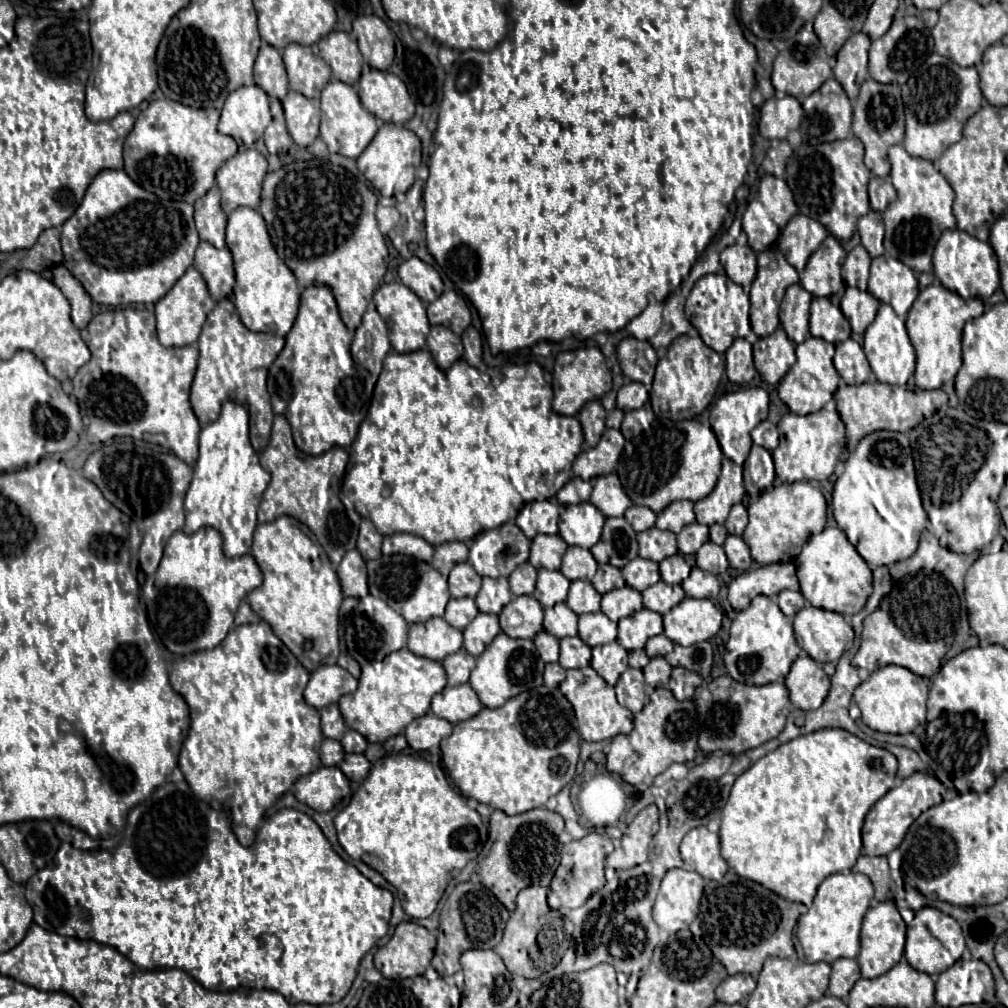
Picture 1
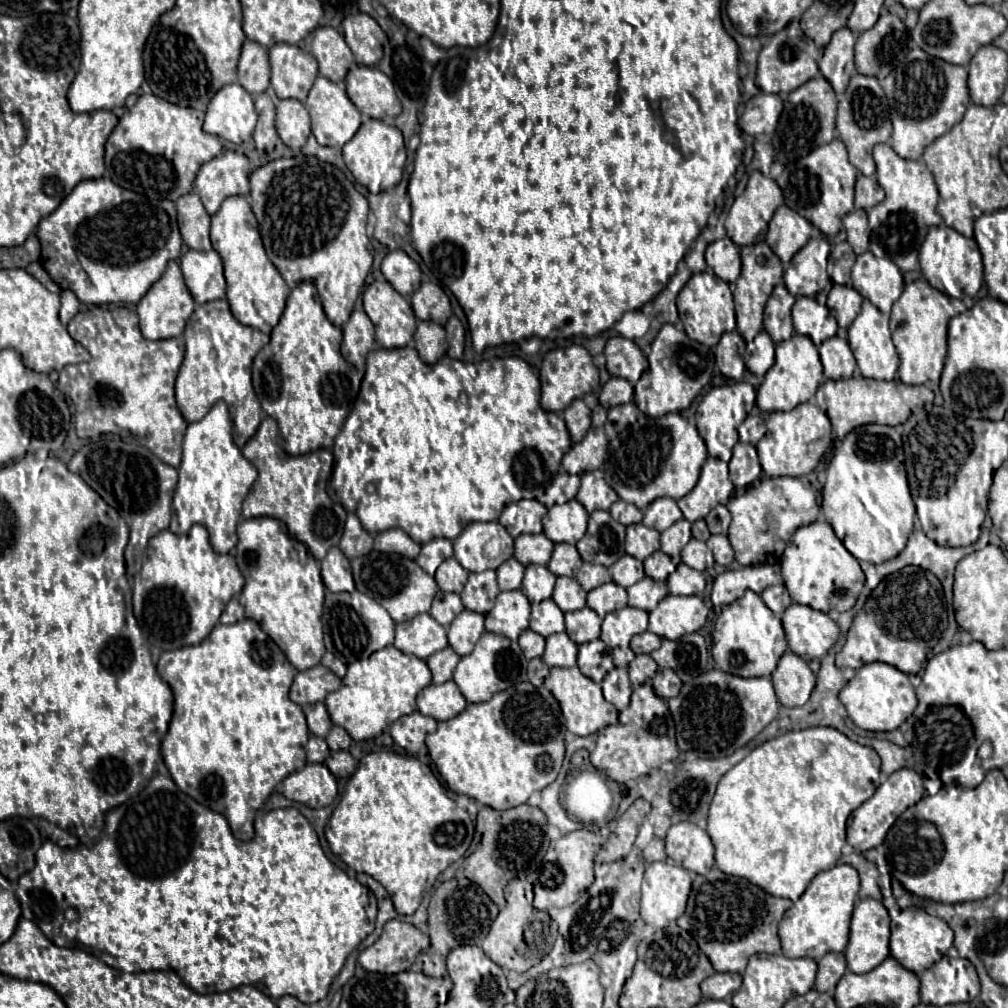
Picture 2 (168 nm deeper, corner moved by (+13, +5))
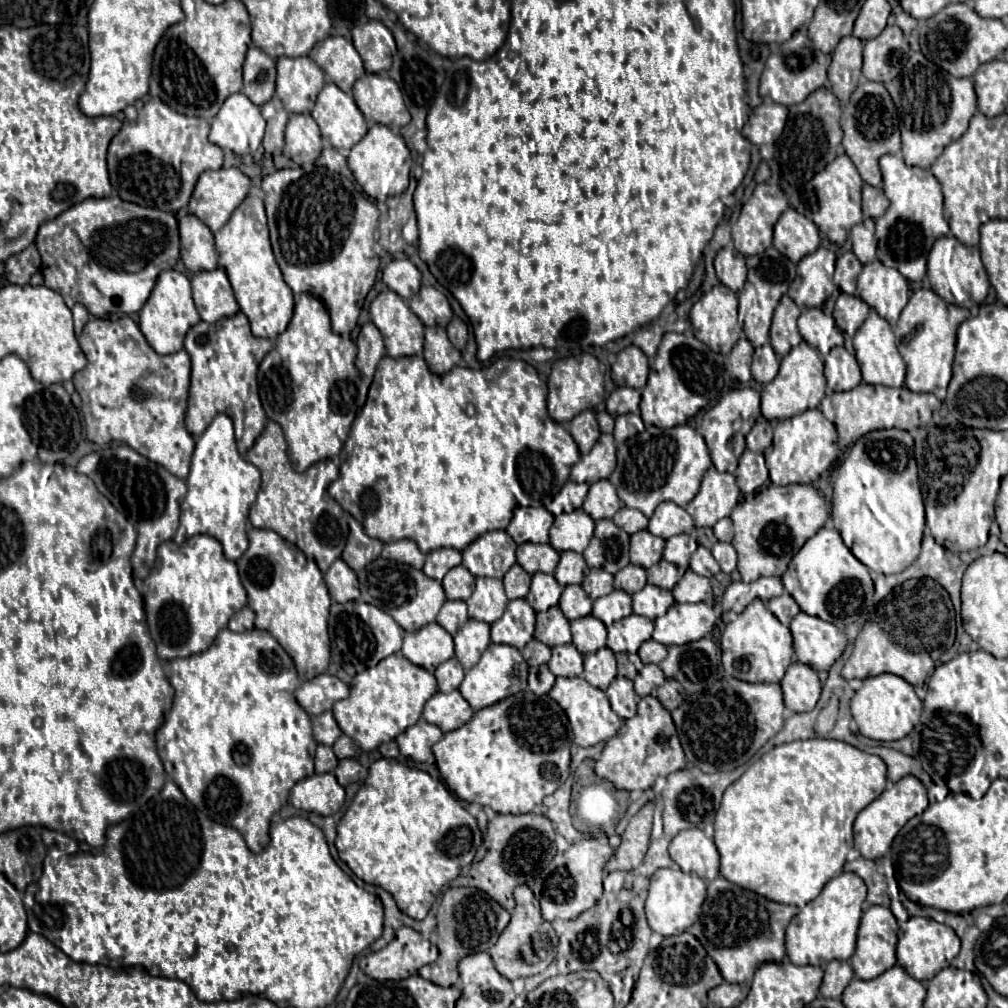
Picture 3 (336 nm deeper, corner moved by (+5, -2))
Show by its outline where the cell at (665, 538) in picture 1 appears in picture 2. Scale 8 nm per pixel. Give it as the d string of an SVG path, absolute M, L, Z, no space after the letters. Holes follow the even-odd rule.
M635 523L635 525L627 527L627 543L625 543L627 555L643 561L657 549L659 549L659 531L657 529L645 527L643 523Z

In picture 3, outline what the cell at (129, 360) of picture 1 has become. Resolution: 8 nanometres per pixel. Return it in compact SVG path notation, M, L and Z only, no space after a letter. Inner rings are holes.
M121 316L117 320L93 318L85 324L83 334L79 336L79 346L87 358L87 366L73 376L75 390L83 400L83 418L87 428L87 438L99 446L109 442L123 442L141 456L147 456L151 462L161 464L173 476L181 480L189 474L191 454L193 454L193 438L185 426L187 410L187 394L189 394L189 356L185 350L179 350L169 356L157 354L141 334L139 326L129 318Z

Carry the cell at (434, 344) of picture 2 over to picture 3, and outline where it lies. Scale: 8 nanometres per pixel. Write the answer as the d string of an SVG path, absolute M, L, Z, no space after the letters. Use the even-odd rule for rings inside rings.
M425 328L425 360L435 374L449 372L461 362L461 352L449 342L445 328Z

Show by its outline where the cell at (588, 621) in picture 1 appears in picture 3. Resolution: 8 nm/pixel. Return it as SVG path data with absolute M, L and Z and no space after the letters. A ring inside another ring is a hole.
M585 616L585 618L573 620L571 632L573 632L573 646L581 654L597 652L607 642L607 628L595 616Z

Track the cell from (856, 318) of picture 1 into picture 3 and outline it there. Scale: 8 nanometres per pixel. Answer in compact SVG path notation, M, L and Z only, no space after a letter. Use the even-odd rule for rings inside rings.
M841 294L833 310L833 318L837 326L841 328L841 332L849 336L853 336L859 330L867 314L869 314L869 306L859 296L849 296L849 294Z

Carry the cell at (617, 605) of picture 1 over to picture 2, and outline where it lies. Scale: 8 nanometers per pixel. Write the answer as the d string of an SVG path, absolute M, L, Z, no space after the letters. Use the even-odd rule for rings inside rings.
M605 583L601 587L595 587L587 595L587 607L593 609L599 617L605 617L611 611L623 609L627 605L627 591L621 585Z

